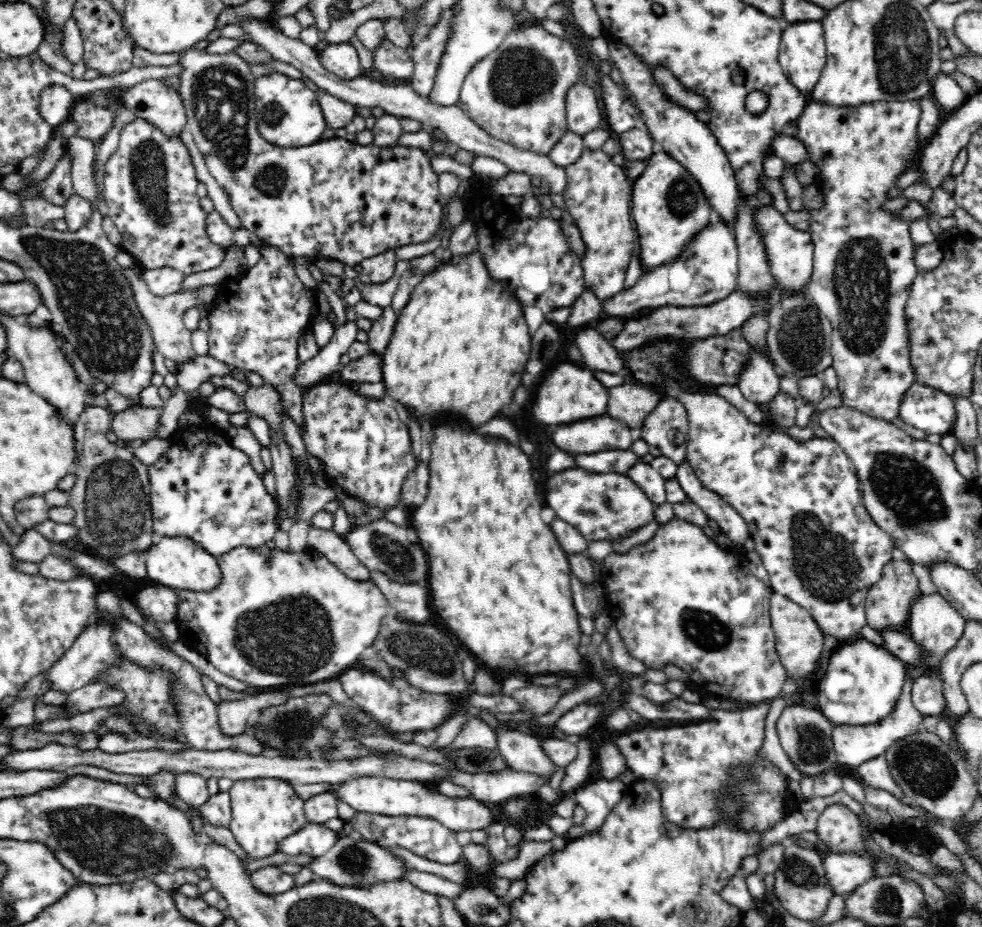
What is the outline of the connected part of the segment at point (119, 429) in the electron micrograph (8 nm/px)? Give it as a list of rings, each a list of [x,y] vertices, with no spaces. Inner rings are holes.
[[[134,406],[122,412],[116,413],[111,420],[111,429],[119,438],[120,442],[127,440],[136,440],[139,438],[142,442],[156,439],[159,435],[159,420],[163,413],[162,406]]]

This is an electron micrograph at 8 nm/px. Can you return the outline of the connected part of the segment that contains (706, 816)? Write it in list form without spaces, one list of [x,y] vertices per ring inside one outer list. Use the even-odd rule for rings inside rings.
[[[769,701],[759,702],[753,708],[736,712],[726,711],[726,720],[712,720],[682,728],[650,728],[644,725],[644,730],[620,734],[614,743],[620,749],[634,776],[652,781],[656,785],[661,796],[662,812],[670,822],[692,829],[707,829],[724,823],[728,827],[736,827],[740,831],[748,831],[752,835],[758,833],[762,836],[800,806],[800,801],[789,789],[790,778],[762,753],[768,708]],[[736,769],[744,769],[742,776],[733,774]],[[720,801],[732,801],[736,808],[730,812],[727,810],[723,812],[719,806]]]

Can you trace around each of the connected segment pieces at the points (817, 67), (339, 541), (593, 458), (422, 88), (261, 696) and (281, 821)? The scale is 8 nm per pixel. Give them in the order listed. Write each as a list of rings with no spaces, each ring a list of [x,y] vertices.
[[[812,20],[794,22],[783,29],[779,44],[779,63],[786,73],[787,79],[804,93],[810,94],[827,61],[826,41],[821,21]]]
[[[311,526],[308,532],[307,544],[322,553],[348,578],[360,581],[370,579],[369,568],[366,568],[356,558],[342,535],[335,531],[322,531]]]
[[[608,450],[608,452],[596,452],[596,454],[580,454],[576,456],[576,464],[590,472],[618,472],[626,474],[636,462],[639,456],[630,450]]]
[[[452,8],[447,9],[440,22],[431,27],[429,35],[410,50],[415,67],[413,75],[406,82],[420,96],[428,96],[433,87],[440,56],[446,46],[446,36],[450,34],[450,16]]]
[[[271,688],[268,692],[258,691],[242,700],[221,700],[218,714],[222,733],[230,737],[244,733],[248,730],[248,720],[258,720],[262,709],[286,704],[292,698],[285,688]]]
[[[254,778],[235,781],[229,790],[231,821],[229,829],[252,861],[266,859],[278,851],[279,843],[308,824],[302,798],[290,781],[280,778]]]

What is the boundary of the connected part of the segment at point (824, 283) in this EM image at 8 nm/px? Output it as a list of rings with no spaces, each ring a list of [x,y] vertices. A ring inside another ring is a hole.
[[[811,100],[796,121],[797,138],[810,153],[810,161],[822,168],[814,184],[822,191],[823,207],[812,211],[809,233],[814,246],[812,278],[805,293],[832,325],[831,366],[838,377],[842,402],[872,418],[894,420],[905,393],[912,388],[914,369],[908,355],[908,329],[904,306],[910,294],[912,280],[919,270],[915,265],[915,251],[908,231],[908,221],[896,219],[894,213],[884,212],[880,206],[888,191],[895,187],[900,175],[914,168],[924,145],[917,142],[921,118],[919,100],[874,101],[856,107],[834,107]]]

